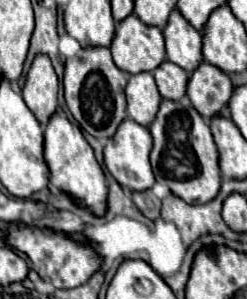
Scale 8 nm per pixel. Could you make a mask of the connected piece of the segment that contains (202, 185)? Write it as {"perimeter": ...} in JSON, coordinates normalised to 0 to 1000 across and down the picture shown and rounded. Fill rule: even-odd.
{"perimeter":[[[660,334],[628,408],[603,421],[603,441],[619,455],[611,555],[628,602],[692,629],[700,649],[757,682],[854,676],[895,629],[887,502],[862,475],[846,415],[806,388],[806,375],[789,375],[773,348]]]}

